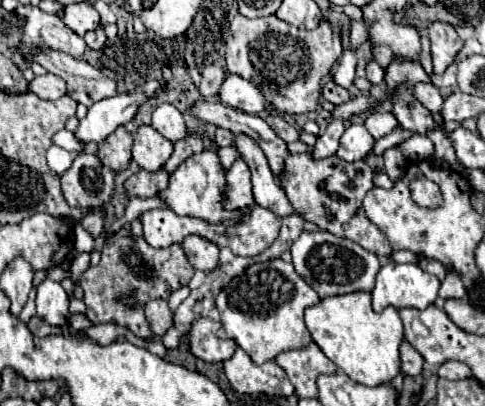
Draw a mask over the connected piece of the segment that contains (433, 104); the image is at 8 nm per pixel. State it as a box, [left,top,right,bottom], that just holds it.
[413,83,443,113]

